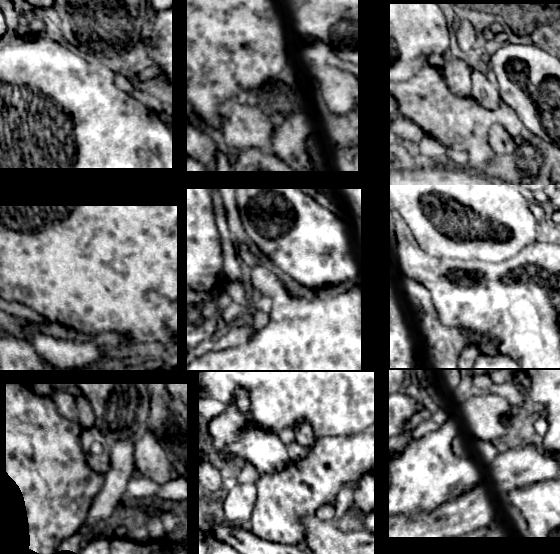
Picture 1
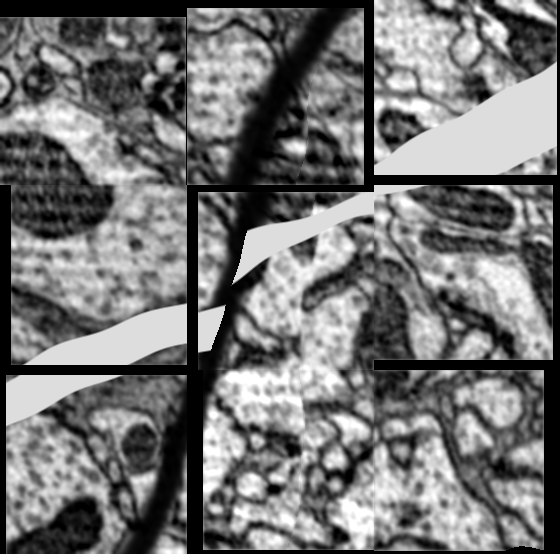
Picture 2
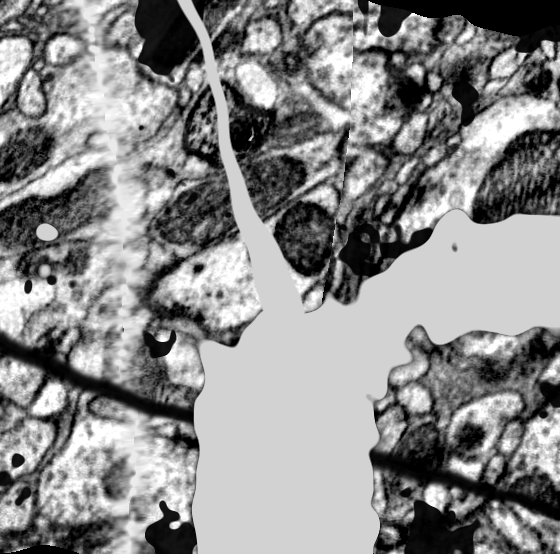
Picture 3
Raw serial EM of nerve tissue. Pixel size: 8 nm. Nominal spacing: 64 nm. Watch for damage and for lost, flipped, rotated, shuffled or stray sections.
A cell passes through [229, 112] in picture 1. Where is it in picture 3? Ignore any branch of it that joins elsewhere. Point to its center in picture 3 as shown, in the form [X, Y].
[364, 172]

